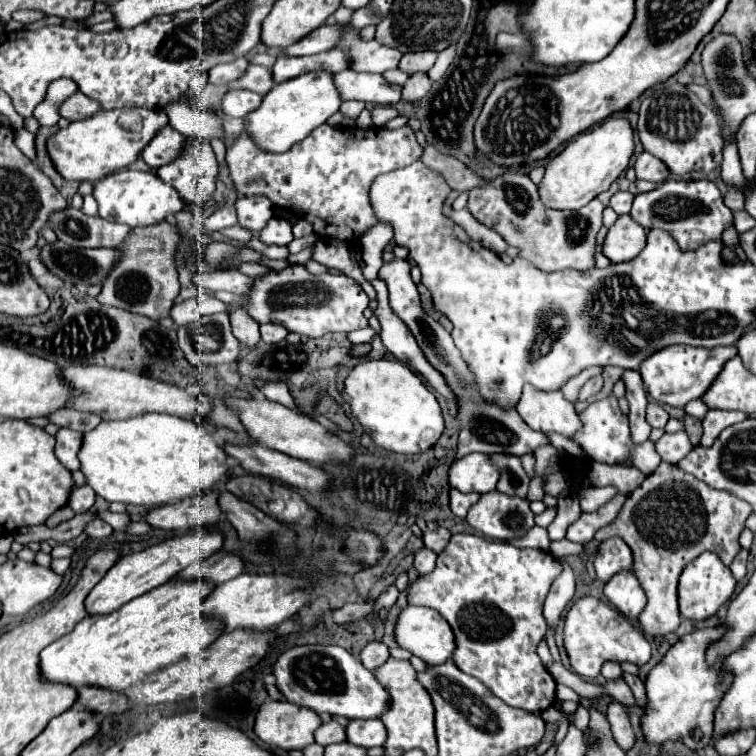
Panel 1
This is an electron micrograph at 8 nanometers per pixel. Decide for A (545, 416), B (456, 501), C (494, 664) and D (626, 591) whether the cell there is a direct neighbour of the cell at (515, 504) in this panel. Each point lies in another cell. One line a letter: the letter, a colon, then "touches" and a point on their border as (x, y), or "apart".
A: apart
B: touches (471, 506)
C: touches (493, 539)
D: apart

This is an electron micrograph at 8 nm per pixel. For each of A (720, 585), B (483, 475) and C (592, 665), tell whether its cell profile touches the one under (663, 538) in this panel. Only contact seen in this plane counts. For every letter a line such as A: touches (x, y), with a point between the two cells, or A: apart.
A: touches (685, 567)
B: apart
C: touches (643, 631)

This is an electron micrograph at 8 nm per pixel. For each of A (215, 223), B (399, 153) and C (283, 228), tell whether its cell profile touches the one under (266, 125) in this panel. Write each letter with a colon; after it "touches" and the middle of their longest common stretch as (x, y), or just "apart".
A: apart
B: touches (288, 148)
C: apart

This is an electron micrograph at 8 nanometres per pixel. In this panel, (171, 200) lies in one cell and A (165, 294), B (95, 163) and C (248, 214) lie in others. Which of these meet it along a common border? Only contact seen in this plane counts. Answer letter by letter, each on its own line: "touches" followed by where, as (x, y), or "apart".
A: touches (153, 224)
B: touches (109, 174)
C: apart

